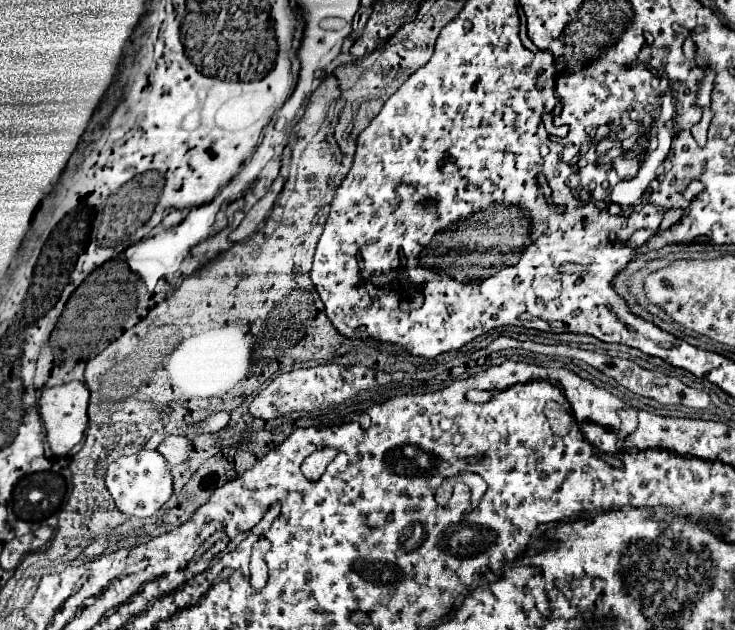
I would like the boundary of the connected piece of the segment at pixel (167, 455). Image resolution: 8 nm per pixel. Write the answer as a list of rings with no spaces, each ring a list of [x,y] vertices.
[[[168,436],[162,440],[162,444],[156,448],[168,466],[176,466],[188,458],[190,452],[190,440],[184,436]]]

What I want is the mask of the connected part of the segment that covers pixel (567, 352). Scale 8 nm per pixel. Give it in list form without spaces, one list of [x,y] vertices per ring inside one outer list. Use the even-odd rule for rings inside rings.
[[[562,344],[562,356],[584,360],[586,364],[590,364],[590,366],[594,366],[596,370],[604,372],[606,376],[614,378],[618,384],[622,384],[622,386],[628,388],[630,392],[634,392],[634,394],[638,394],[638,396],[654,398],[656,402],[660,402],[660,404],[664,404],[664,406],[670,406],[670,404],[682,404],[682,406],[688,406],[690,408],[708,408],[708,404],[710,404],[710,396],[708,396],[706,392],[696,390],[696,388],[690,388],[690,386],[684,386],[680,380],[670,378],[670,376],[666,376],[666,374],[652,372],[652,370],[644,370],[644,368],[640,368],[638,364],[634,364],[632,360],[610,358],[610,356],[602,356],[602,354],[598,352],[590,352],[590,350],[574,348],[574,346],[568,346],[568,344]]]

